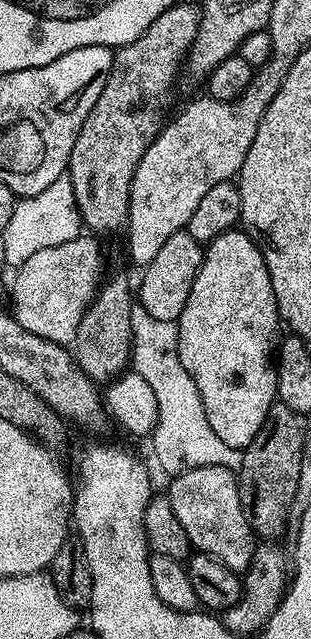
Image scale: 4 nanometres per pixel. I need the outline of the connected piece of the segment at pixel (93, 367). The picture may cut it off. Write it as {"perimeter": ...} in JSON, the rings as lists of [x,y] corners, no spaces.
{"perimeter":[[[115,275],[102,284],[101,290],[87,306],[87,312],[77,325],[73,344],[73,358],[79,368],[96,384],[106,385],[128,370],[131,362],[131,308],[133,295],[127,292],[127,279]]]}

